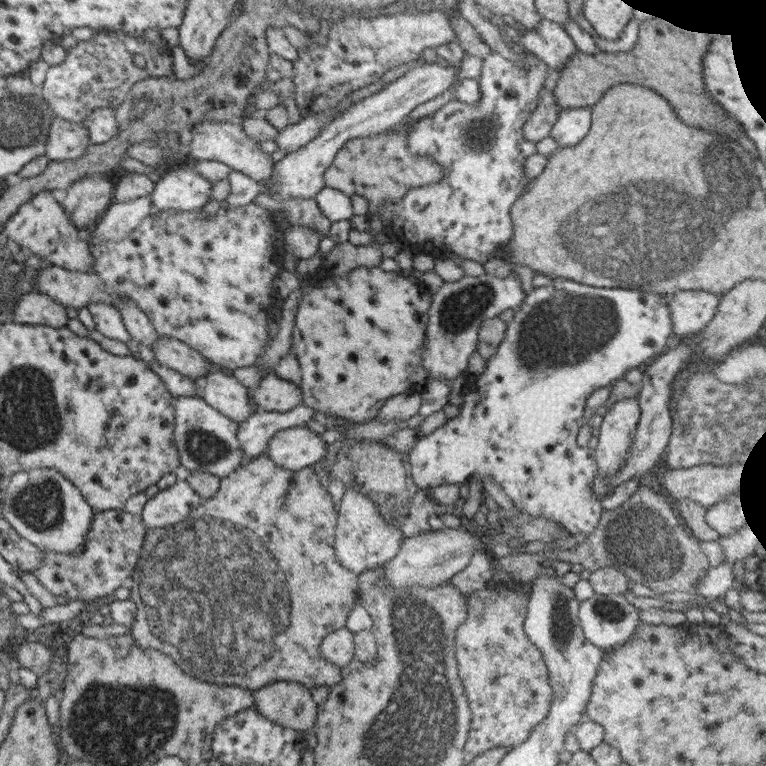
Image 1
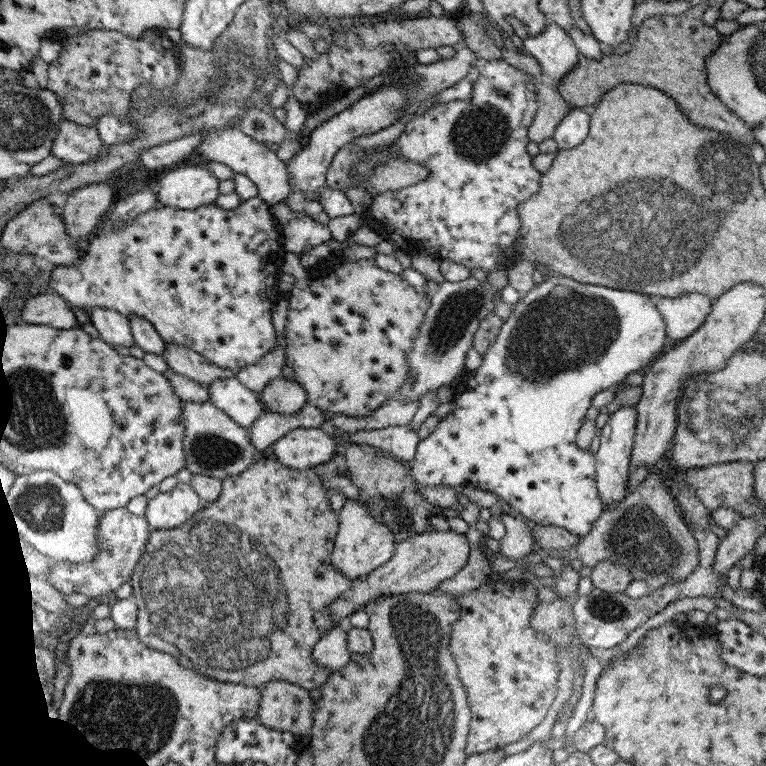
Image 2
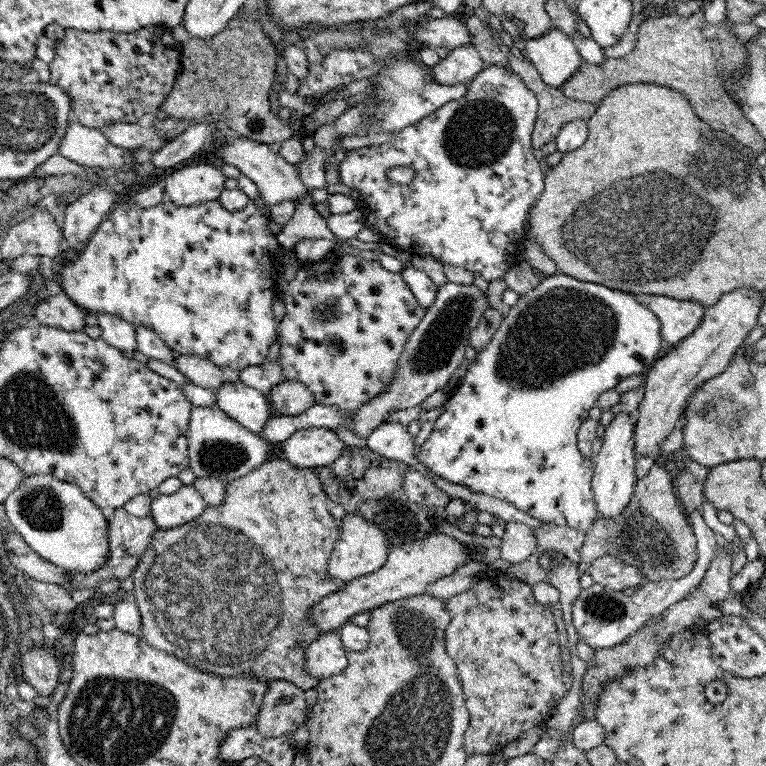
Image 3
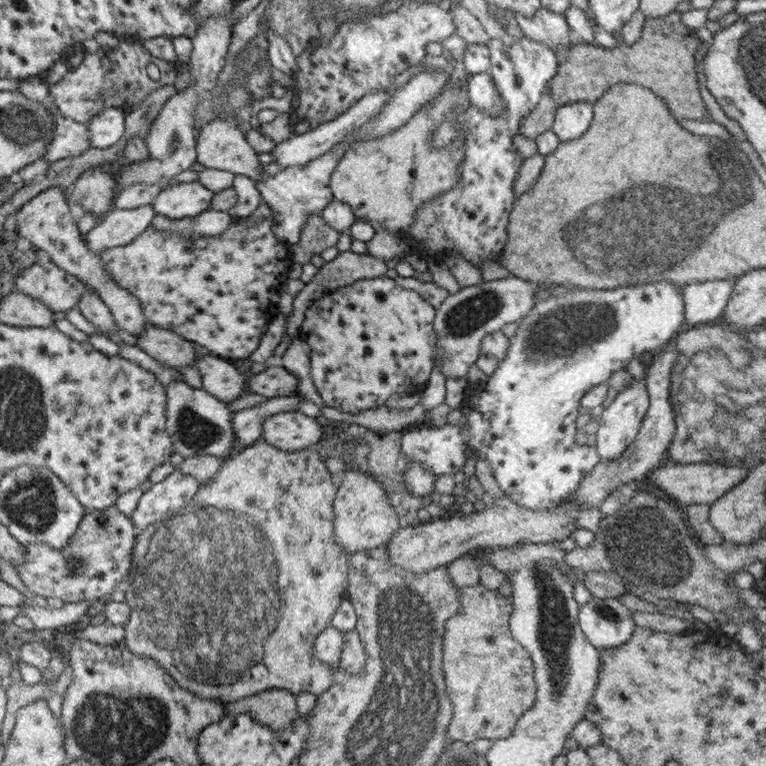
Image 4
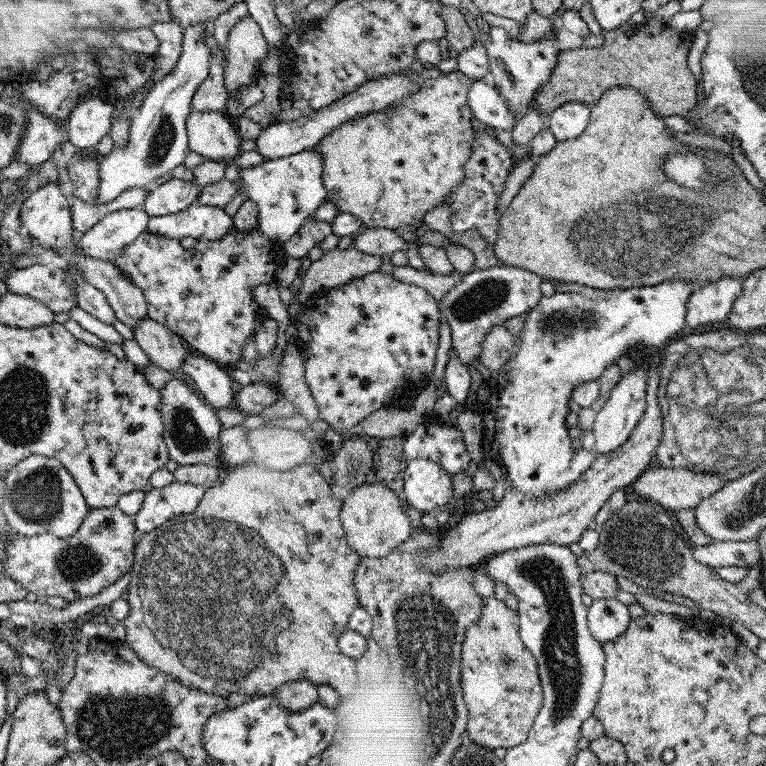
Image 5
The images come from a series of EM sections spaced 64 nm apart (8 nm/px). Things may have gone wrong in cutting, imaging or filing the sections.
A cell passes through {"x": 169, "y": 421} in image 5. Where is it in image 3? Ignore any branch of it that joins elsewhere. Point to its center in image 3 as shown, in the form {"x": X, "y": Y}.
{"x": 219, "y": 448}

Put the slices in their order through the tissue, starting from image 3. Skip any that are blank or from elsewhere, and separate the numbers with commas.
3, 2, 1, 4, 5

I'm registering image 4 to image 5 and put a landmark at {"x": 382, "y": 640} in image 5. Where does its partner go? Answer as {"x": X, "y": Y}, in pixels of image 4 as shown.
{"x": 365, "y": 637}

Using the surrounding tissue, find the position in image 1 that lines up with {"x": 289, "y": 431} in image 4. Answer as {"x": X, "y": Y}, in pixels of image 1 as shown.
{"x": 285, "y": 448}

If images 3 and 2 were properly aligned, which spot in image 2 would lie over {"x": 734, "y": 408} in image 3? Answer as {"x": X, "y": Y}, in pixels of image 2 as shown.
{"x": 734, "y": 408}

